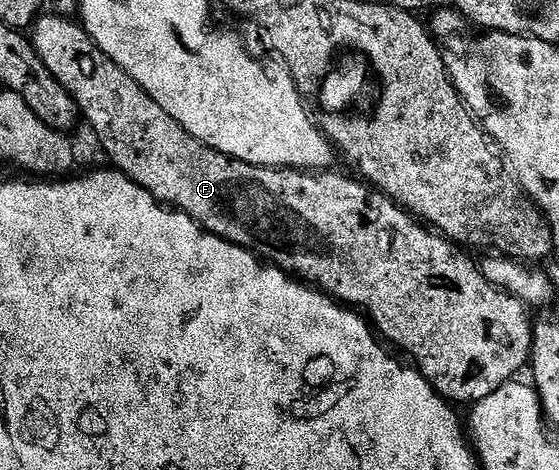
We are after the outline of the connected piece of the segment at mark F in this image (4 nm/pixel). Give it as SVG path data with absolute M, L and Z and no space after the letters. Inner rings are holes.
M66 16L53 17L39 17L32 27L32 41L40 60L44 62L48 72L56 78L59 84L74 97L74 102L79 108L81 117L85 121L86 118L90 121L90 126L94 129L94 134L98 137L103 152L114 161L111 162L113 169L121 170L123 174L127 174L132 181L140 184L140 188L148 191L156 201L165 204L167 207L182 211L192 220L196 220L196 224L200 224L208 232L212 232L240 248L250 250L253 254L258 255L263 262L276 266L279 270L285 270L287 274L305 282L306 285L313 286L314 289L321 290L323 294L330 295L334 301L364 312L371 327L395 351L405 355L432 384L432 388L436 388L436 392L440 397L445 398L451 404L459 404L458 402L473 404L484 400L484 396L492 396L492 392L496 392L496 388L517 379L521 375L518 373L521 370L523 373L527 369L530 361L530 349L532 348L532 332L534 331L531 311L525 302L522 302L516 296L512 296L506 290L500 290L492 285L482 274L479 263L477 261L474 263L466 255L469 253L463 252L449 238L443 238L441 234L427 228L421 221L411 217L397 202L393 202L385 194L363 184L361 181L355 180L353 177L350 177L351 179L345 178L342 174L334 174L335 172L307 172L272 166L253 166L247 162L230 158L227 154L216 152L212 147L206 146L200 140L193 138L183 126L176 124L176 120L172 120L172 116L168 116L168 112L164 112L164 108L160 108L160 104L156 104L156 100L152 100L152 96L148 96L148 92L144 92L144 88L140 88L140 84L136 84L136 80L132 80L132 76L128 76L128 72L124 72L108 55L100 52L98 45L88 37L85 29L77 21Z

